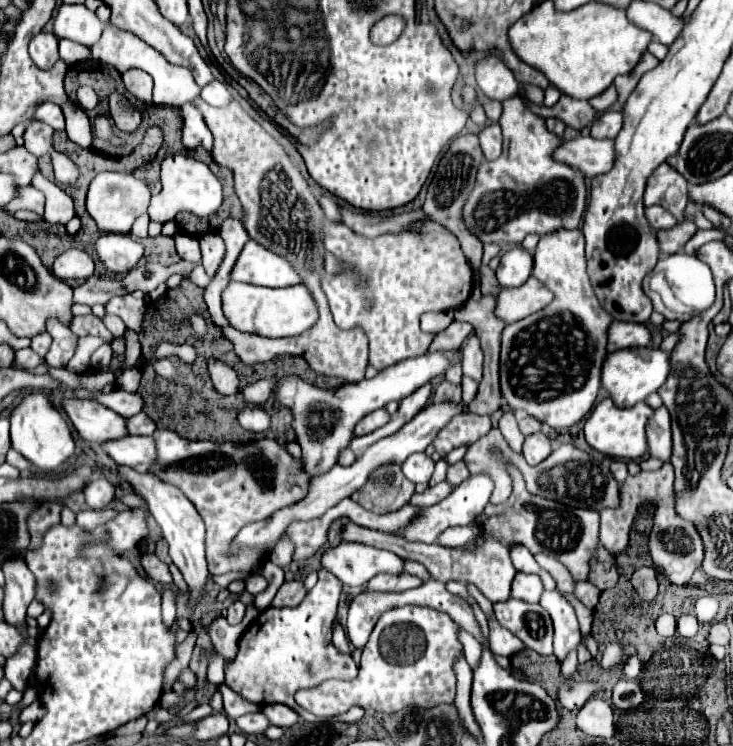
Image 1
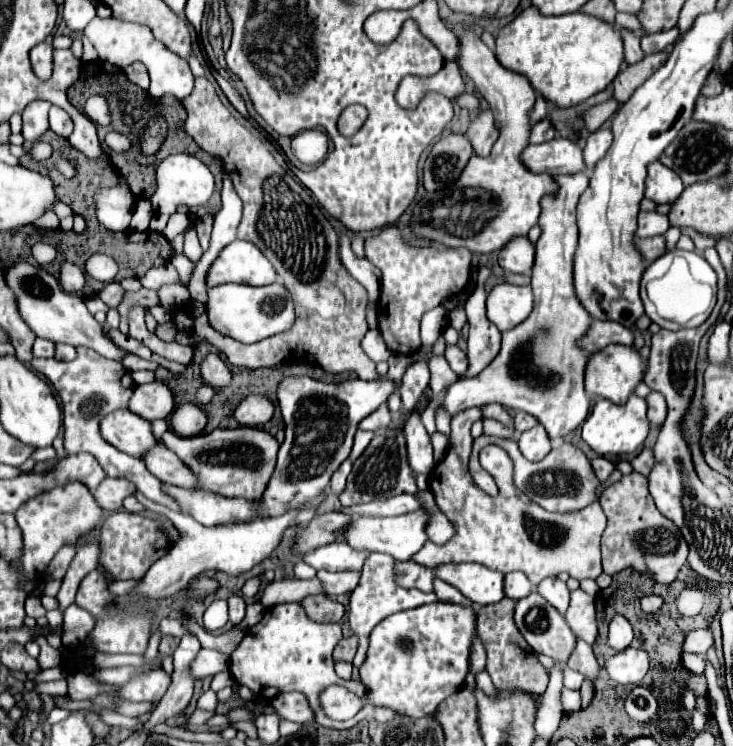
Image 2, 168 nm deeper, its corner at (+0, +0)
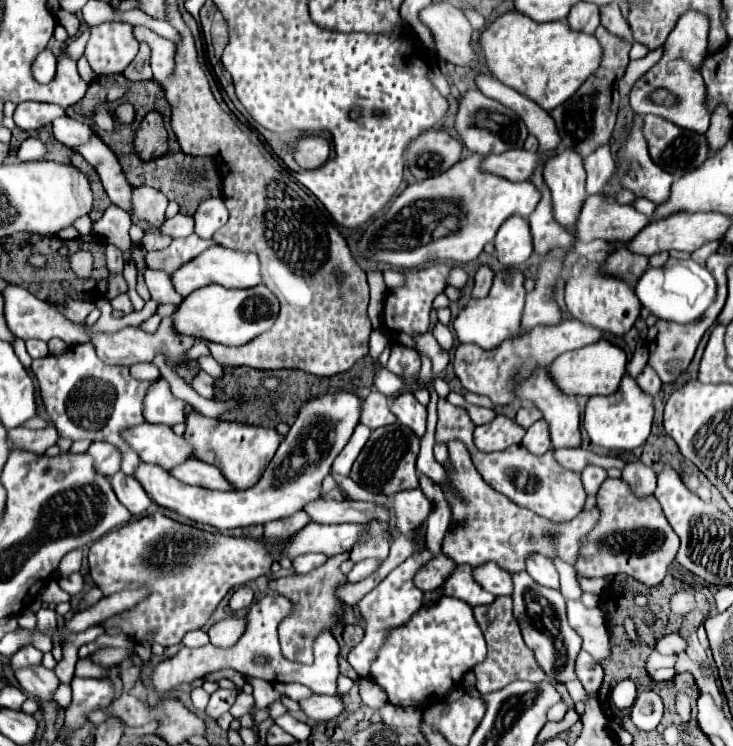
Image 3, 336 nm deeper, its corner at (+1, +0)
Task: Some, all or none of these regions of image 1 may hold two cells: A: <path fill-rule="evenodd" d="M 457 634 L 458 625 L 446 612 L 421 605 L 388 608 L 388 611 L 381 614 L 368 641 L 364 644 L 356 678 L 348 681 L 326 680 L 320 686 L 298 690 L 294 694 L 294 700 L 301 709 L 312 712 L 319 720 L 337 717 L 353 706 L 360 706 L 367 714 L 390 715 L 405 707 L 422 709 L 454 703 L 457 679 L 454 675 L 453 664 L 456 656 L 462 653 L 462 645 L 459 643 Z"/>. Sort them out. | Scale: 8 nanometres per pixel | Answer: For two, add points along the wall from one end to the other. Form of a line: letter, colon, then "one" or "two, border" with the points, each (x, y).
A: one

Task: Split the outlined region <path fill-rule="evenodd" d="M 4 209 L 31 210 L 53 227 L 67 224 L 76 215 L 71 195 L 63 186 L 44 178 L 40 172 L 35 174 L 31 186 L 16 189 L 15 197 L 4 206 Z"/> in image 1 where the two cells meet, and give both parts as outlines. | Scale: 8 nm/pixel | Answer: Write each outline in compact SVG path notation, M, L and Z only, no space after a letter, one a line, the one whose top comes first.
M40 172L35 174L32 186L45 195L46 204L42 219L51 223L53 227L67 224L76 215L74 200L63 186L44 178Z
M31 185L16 189L15 197L4 206L4 209L9 211L19 209L31 210L39 214L39 216L42 216L45 204L46 199L43 192Z

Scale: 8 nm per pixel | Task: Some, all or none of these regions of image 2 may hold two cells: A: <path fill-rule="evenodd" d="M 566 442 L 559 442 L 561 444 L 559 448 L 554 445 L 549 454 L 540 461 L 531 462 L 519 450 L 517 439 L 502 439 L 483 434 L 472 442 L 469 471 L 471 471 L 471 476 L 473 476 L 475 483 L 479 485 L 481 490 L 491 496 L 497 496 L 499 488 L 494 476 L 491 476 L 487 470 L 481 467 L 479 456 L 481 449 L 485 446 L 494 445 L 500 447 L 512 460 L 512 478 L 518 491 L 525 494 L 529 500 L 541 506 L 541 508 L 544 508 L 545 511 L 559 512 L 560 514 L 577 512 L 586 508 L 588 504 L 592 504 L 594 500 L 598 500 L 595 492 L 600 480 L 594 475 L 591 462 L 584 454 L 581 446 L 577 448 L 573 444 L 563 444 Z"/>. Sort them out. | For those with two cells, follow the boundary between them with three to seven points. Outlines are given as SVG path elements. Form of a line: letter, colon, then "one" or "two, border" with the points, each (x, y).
A: one

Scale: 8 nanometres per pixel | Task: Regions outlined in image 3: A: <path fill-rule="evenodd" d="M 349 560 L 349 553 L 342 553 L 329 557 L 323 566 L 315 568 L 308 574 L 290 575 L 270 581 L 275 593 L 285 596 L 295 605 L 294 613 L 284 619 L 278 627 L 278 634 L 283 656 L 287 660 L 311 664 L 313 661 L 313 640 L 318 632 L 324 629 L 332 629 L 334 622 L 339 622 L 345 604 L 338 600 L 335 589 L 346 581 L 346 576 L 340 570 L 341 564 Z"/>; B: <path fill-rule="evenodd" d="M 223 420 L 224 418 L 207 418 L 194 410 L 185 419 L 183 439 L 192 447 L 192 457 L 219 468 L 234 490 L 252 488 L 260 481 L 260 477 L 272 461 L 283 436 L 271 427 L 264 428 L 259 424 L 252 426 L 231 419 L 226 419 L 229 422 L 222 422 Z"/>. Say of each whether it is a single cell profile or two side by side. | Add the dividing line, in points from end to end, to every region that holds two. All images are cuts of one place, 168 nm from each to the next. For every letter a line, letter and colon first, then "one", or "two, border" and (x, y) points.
A: one
B: one

